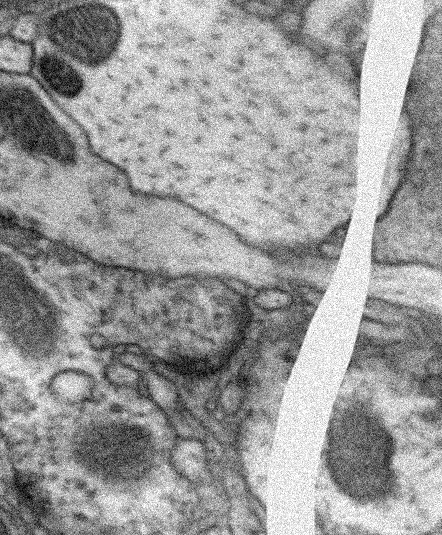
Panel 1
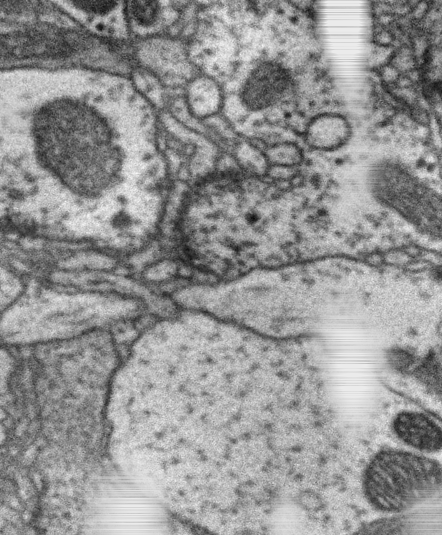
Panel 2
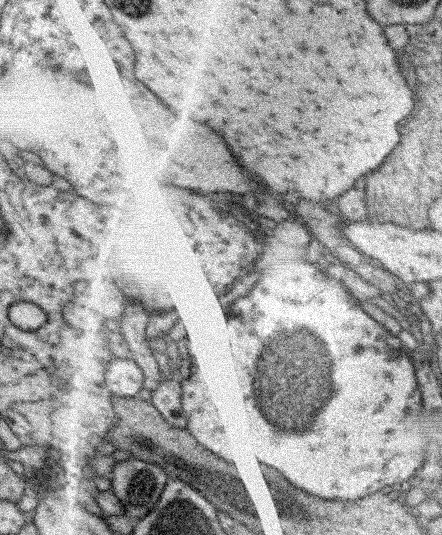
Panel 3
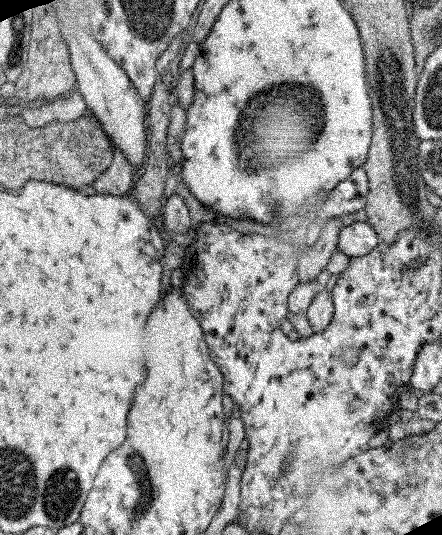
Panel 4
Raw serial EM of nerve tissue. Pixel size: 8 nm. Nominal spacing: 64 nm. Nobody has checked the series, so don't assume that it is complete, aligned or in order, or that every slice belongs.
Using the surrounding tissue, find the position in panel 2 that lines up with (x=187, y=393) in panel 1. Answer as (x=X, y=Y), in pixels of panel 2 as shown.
(x=217, y=157)

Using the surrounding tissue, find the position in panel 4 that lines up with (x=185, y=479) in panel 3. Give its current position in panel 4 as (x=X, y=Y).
(x=408, y=129)

